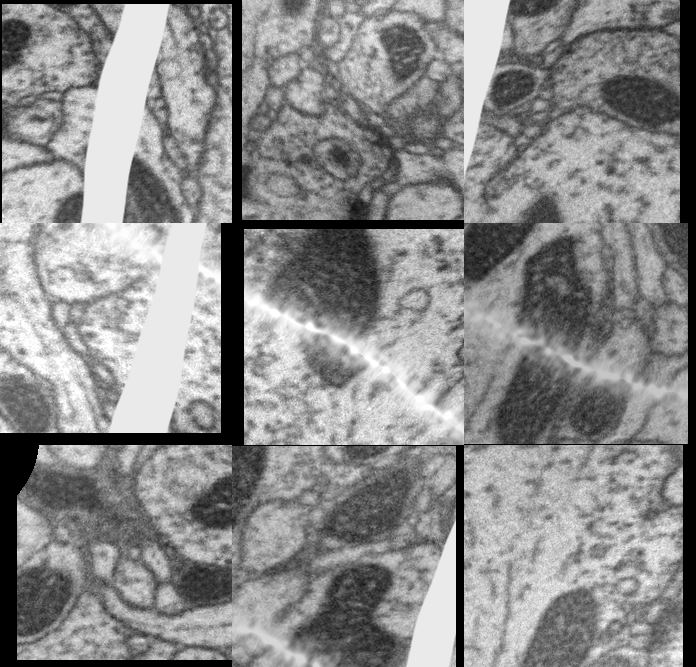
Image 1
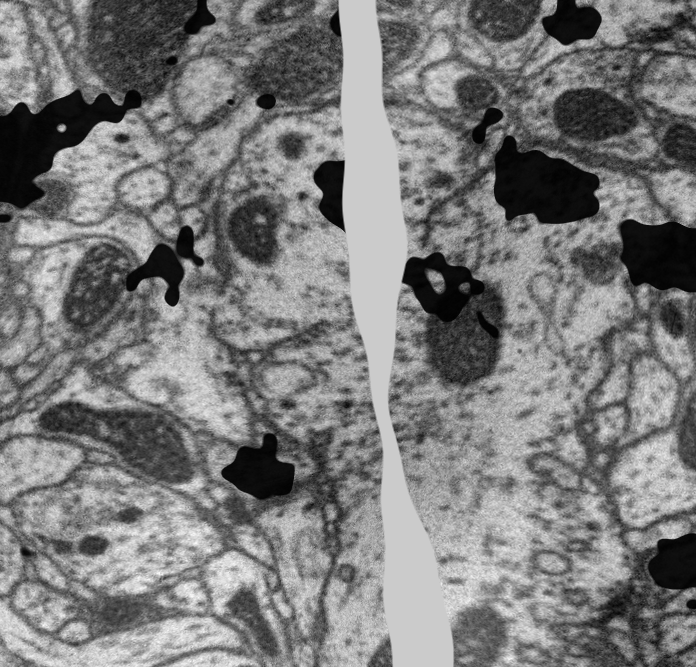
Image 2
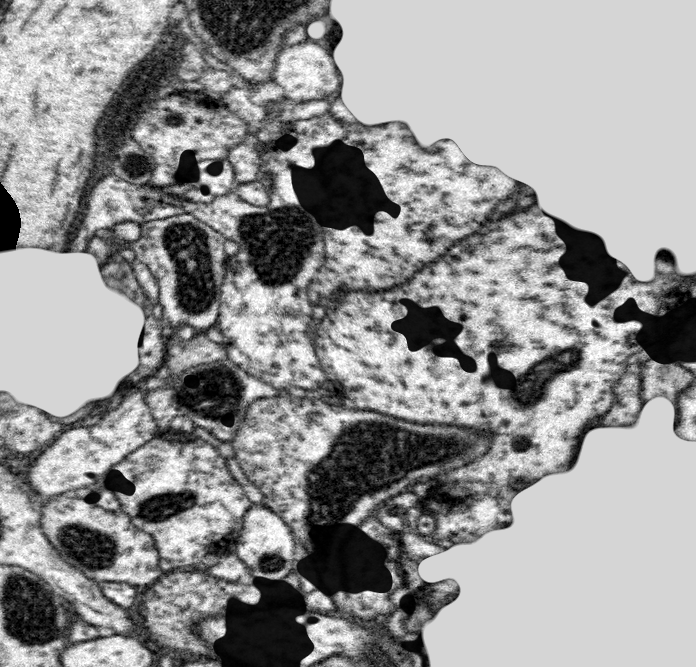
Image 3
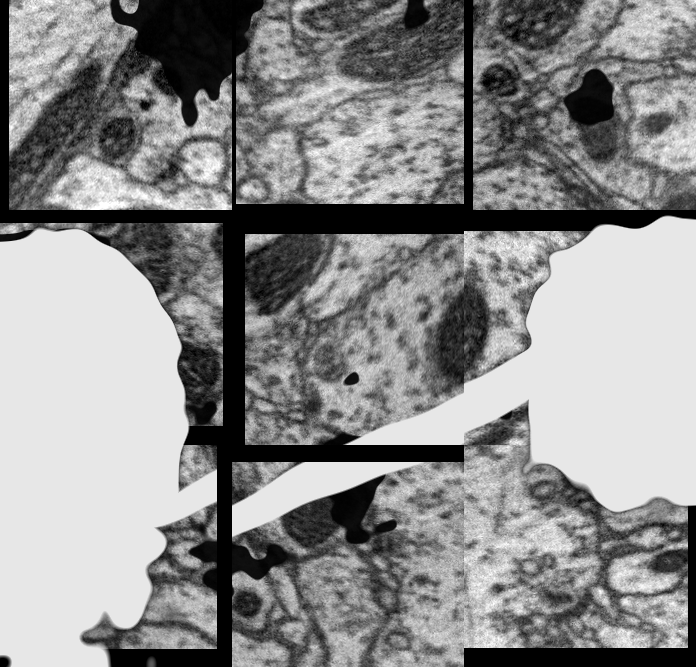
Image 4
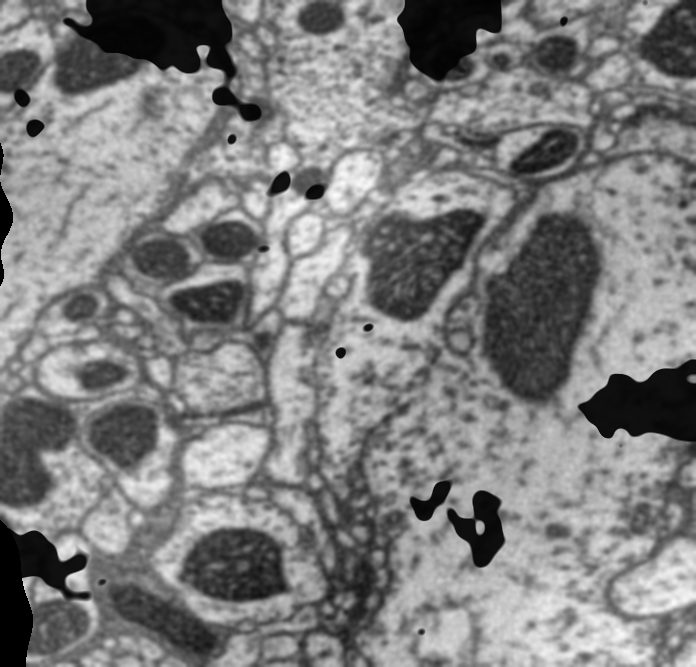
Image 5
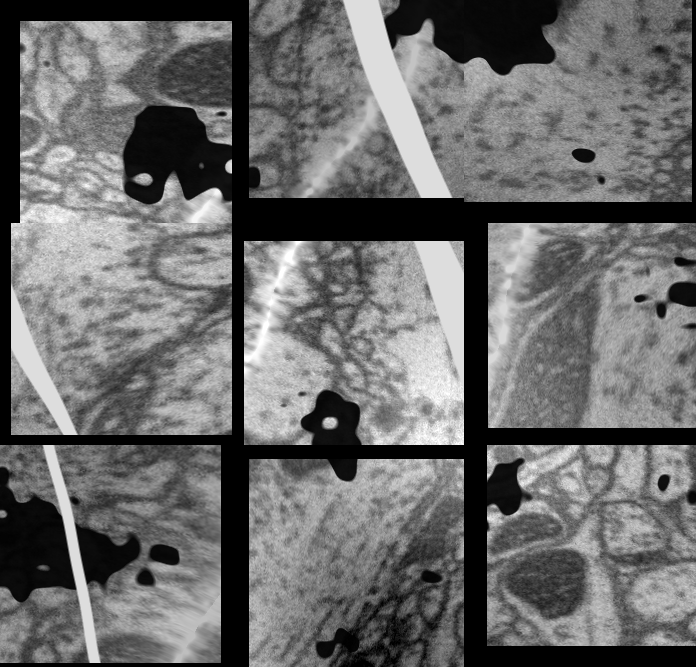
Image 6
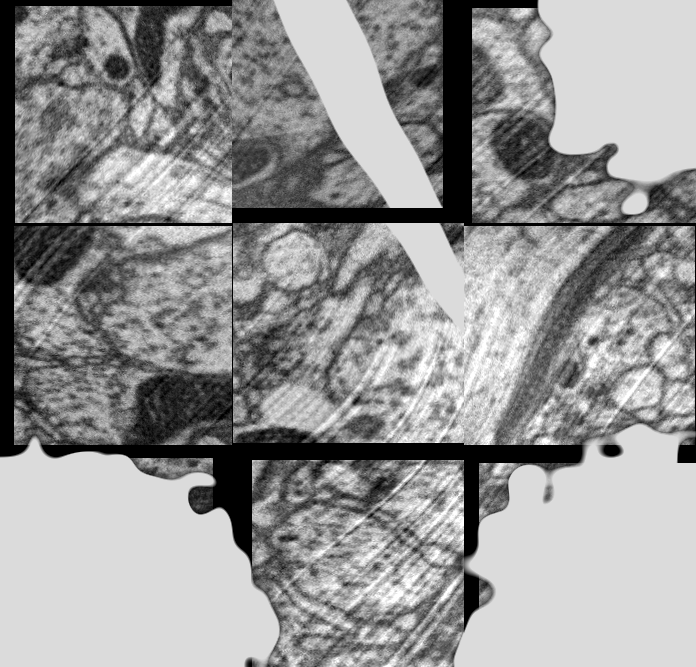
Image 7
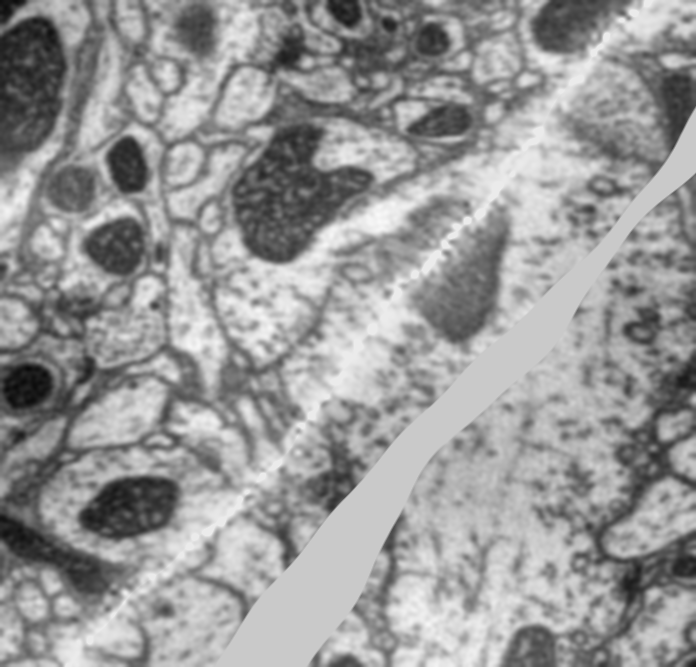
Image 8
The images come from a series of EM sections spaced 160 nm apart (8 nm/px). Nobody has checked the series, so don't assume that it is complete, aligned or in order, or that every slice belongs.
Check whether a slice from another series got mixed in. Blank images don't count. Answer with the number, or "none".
none

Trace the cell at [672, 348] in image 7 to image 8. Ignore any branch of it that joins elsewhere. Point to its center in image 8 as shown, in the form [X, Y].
[195, 332]

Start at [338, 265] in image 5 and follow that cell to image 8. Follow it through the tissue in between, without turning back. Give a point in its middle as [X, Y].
[223, 160]

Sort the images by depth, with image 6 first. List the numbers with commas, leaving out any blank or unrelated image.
6, 5, 8, 1, 2, 4, 3, 7

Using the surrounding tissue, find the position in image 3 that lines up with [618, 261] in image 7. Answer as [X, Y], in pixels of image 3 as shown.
[167, 70]

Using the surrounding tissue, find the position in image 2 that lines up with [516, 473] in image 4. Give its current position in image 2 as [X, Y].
[518, 441]

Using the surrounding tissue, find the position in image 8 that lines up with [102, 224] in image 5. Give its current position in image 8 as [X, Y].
[13, 174]

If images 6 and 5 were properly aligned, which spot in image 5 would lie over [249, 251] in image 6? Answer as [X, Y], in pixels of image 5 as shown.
[282, 524]

